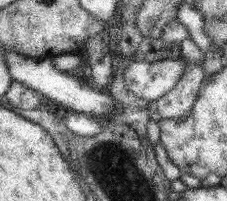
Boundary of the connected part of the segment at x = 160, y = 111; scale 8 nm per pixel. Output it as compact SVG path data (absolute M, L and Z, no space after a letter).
M180 59L184 64L184 75L164 96L154 101L154 113L157 119L182 119L190 115L198 91L203 85L201 70L190 61Z

